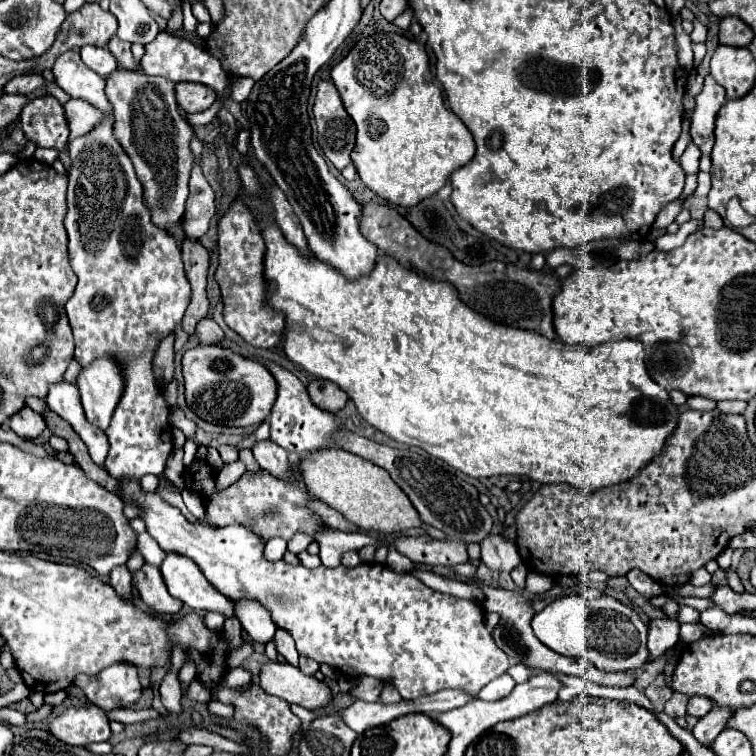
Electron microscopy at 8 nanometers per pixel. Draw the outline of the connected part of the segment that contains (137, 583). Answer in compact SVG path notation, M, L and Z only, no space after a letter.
M143 563L141 569L133 571L133 587L139 591L141 599L155 609L159 615L175 615L183 607L183 603L169 595L163 575L159 575L159 567Z

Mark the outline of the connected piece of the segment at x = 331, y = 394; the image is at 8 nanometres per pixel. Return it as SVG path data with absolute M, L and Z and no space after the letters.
M313 379L307 385L307 391L311 395L311 401L319 407L325 409L329 413L337 413L347 405L347 393L343 389L339 389L337 385L333 385L331 381L323 381L323 379Z

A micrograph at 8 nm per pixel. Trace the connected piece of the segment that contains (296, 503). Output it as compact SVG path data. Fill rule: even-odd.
M195 459L189 467L185 467L183 479L185 479L187 489L191 489L203 497L205 511L207 511L207 523L211 523L211 525L217 525L217 527L227 527L231 523L245 525L247 529L255 531L255 535L259 535L263 539L263 543L267 543L273 537L291 541L291 537L295 533L307 533L315 541L317 533L323 531L327 525L317 513L313 513L309 509L311 495L305 489L301 471L293 469L293 467L289 471L291 471L289 481L283 481L263 469L255 471L255 473L247 471L231 487L225 487L223 491L219 491L219 489L215 489L217 471L207 461Z

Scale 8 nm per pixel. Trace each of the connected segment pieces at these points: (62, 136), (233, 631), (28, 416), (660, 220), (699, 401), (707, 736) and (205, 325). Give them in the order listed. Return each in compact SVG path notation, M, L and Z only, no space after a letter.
M43 95L29 101L21 113L21 127L25 137L35 141L39 147L51 147L57 151L65 149L69 129L63 107L55 97Z
M231 617L231 619L225 619L225 635L231 639L231 647L237 649L241 645L241 623L237 617Z
M23 407L23 411L17 411L15 415L11 415L9 425L19 437L37 437L45 429L43 417L35 411L31 411L29 407Z
M677 199L677 201L669 203L667 207L663 207L663 209L659 211L653 227L655 227L655 229L665 229L665 227L669 227L669 225L675 221L675 217L677 217L679 211L681 211L681 205L679 205L679 199Z
M689 397L687 399L687 405L691 407L691 409L699 409L699 411L711 411L711 409L715 409L715 401L711 401L711 399L705 399L705 397Z
M713 707L703 719L697 721L697 725L693 727L693 735L705 743L711 745L711 741L727 727L727 719L733 715L735 709L731 707Z
M203 317L203 319L197 323L195 335L197 335L197 339L199 339L201 345L217 345L219 339L223 339L221 327L219 327L211 317Z

